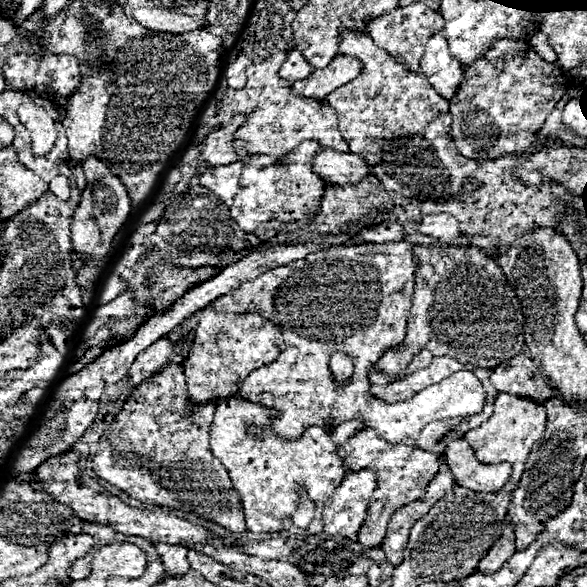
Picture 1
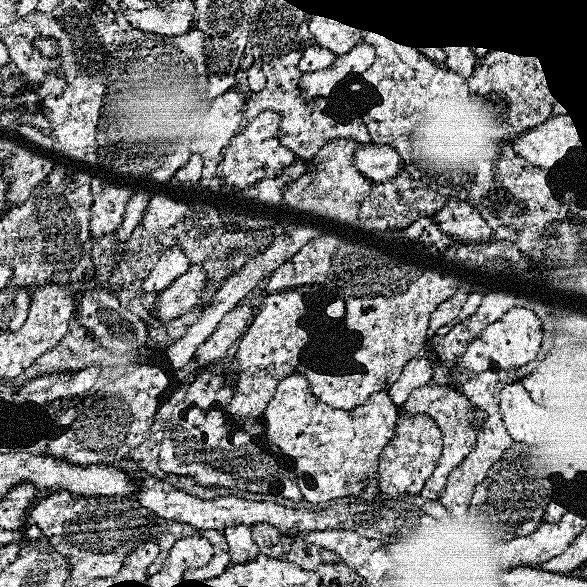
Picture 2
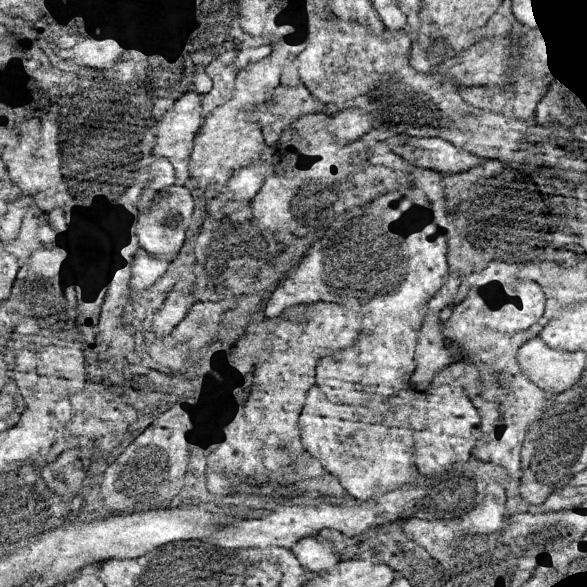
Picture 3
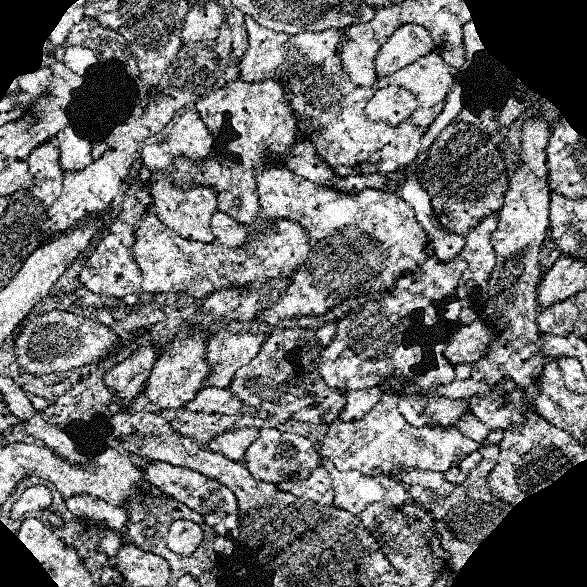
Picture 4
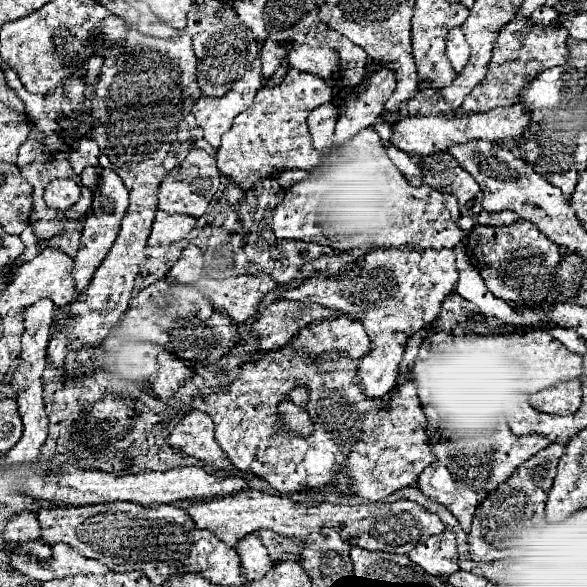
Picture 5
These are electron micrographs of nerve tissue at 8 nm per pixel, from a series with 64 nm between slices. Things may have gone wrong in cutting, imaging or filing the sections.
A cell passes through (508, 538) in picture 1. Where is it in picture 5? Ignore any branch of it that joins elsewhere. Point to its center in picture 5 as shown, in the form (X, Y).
(586, 470)

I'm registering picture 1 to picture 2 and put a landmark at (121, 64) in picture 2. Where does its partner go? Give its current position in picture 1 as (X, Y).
(127, 61)

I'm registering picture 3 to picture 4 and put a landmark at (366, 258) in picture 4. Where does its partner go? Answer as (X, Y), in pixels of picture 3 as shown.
(379, 250)

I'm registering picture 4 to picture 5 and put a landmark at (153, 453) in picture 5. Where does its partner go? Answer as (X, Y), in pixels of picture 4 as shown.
(72, 288)

